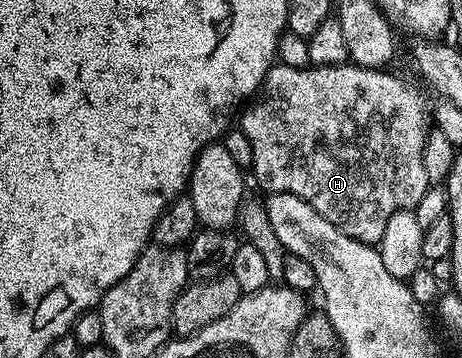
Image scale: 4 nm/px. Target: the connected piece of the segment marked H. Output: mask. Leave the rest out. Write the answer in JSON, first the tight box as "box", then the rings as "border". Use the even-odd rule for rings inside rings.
{"box":[240,62,432,245],"border":[[[278,62],[262,81],[262,87],[250,106],[251,108],[242,116],[240,127],[244,134],[248,134],[248,142],[252,142],[252,160],[254,162],[252,175],[258,179],[259,186],[264,190],[263,193],[287,192],[296,194],[296,198],[304,198],[304,202],[308,202],[312,206],[312,210],[316,210],[324,218],[328,218],[328,222],[332,222],[332,226],[336,226],[344,234],[356,238],[361,244],[377,245],[381,235],[384,234],[384,226],[388,222],[388,218],[398,211],[414,210],[420,200],[424,198],[427,189],[431,187],[428,177],[424,175],[424,142],[426,135],[432,131],[431,109],[426,109],[425,98],[408,81],[393,76],[390,70],[362,68],[359,64],[349,62],[327,68],[309,66],[296,69]]]}

